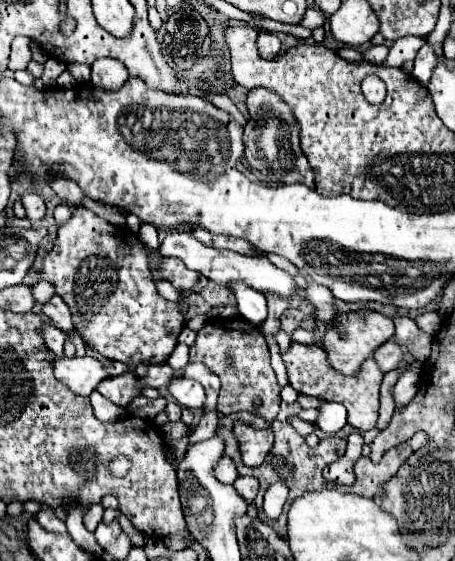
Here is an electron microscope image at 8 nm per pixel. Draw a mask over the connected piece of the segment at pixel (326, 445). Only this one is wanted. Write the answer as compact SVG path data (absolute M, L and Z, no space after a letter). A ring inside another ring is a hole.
M273 420L273 422L271 422L271 430L273 430L273 434L275 434L275 444L273 444L271 452L267 454L267 458L265 458L265 462L263 462L261 466L249 468L249 466L245 466L245 464L241 462L241 458L233 458L233 462L235 462L237 472L239 472L241 476L253 476L253 478L257 478L259 484L261 484L259 494L257 494L257 498L253 500L253 504L255 504L255 508L257 508L257 516L259 516L261 520L267 520L267 518L263 516L263 510L261 510L261 502L263 502L265 490L267 490L273 482L277 482L277 480L281 480L283 484L287 484L287 488L289 488L289 498L287 498L287 502L285 502L285 510L283 510L283 514L271 524L271 528L279 534L279 538L285 538L285 536L287 536L287 512L289 512L289 508L291 508L291 502L293 502L295 498L299 498L301 494L305 494L305 492L315 492L315 490L321 490L321 488L329 488L329 484L323 482L321 472L323 472L323 468L325 468L327 464L335 462L337 458L341 458L341 456L345 454L345 440L343 440L343 438L337 438L337 436L327 436L327 438L321 440L321 444L319 444L317 448L309 448L307 444L299 444L299 434L297 434L287 422Z

